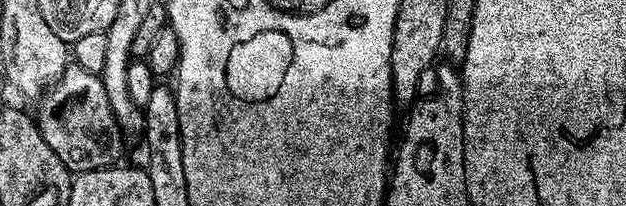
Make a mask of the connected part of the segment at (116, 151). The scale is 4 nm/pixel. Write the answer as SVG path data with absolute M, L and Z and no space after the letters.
M70 63L65 73L40 97L41 104L35 111L37 129L43 134L43 142L59 154L59 162L69 167L70 172L90 172L111 168L121 156L123 133L107 102L107 94L100 76L88 73L80 66Z

